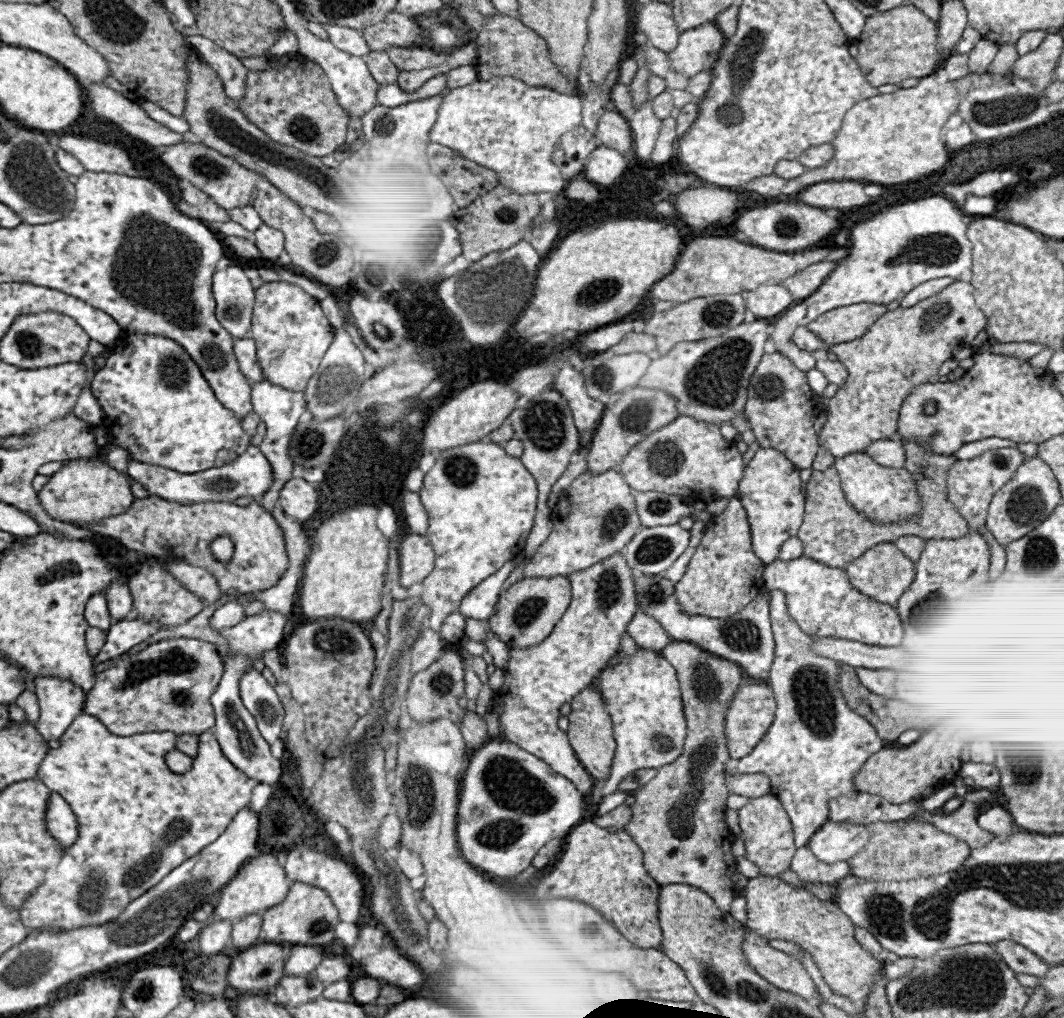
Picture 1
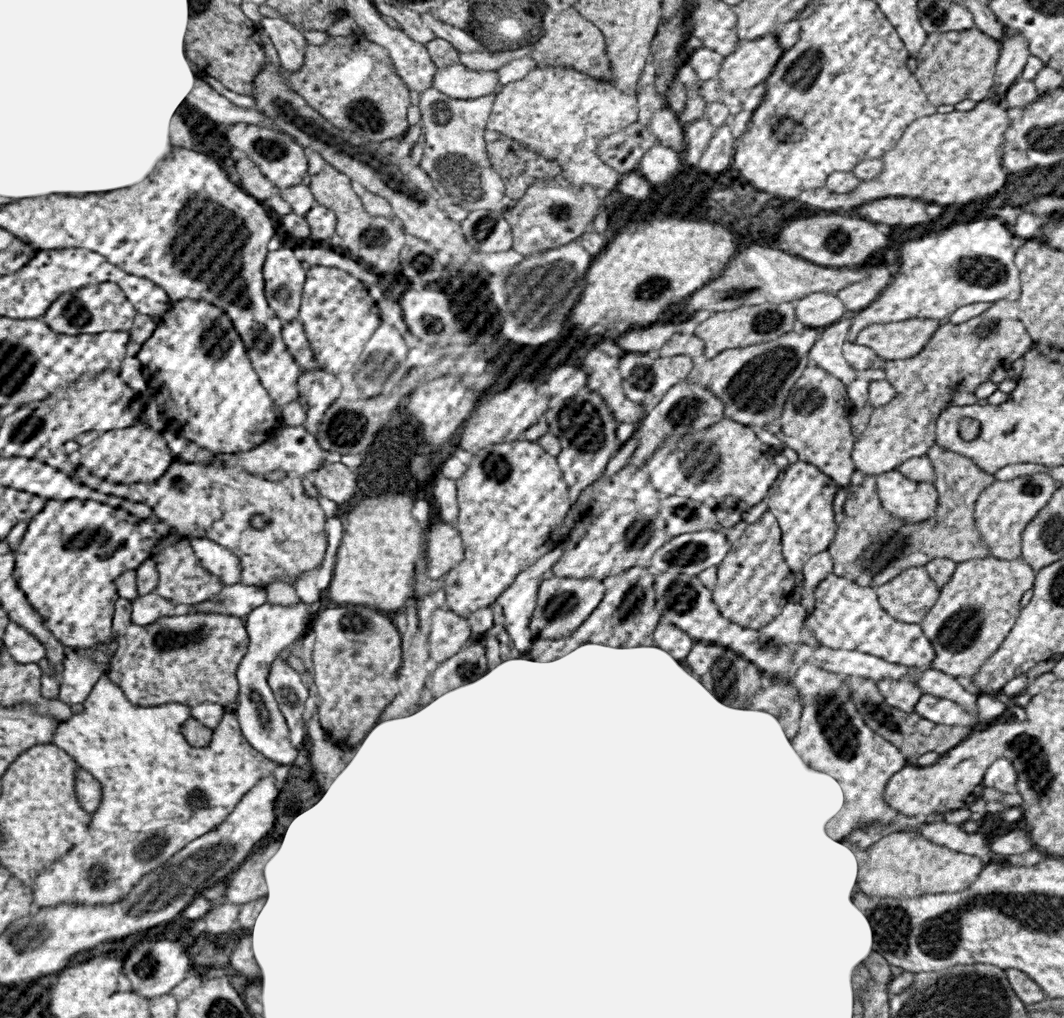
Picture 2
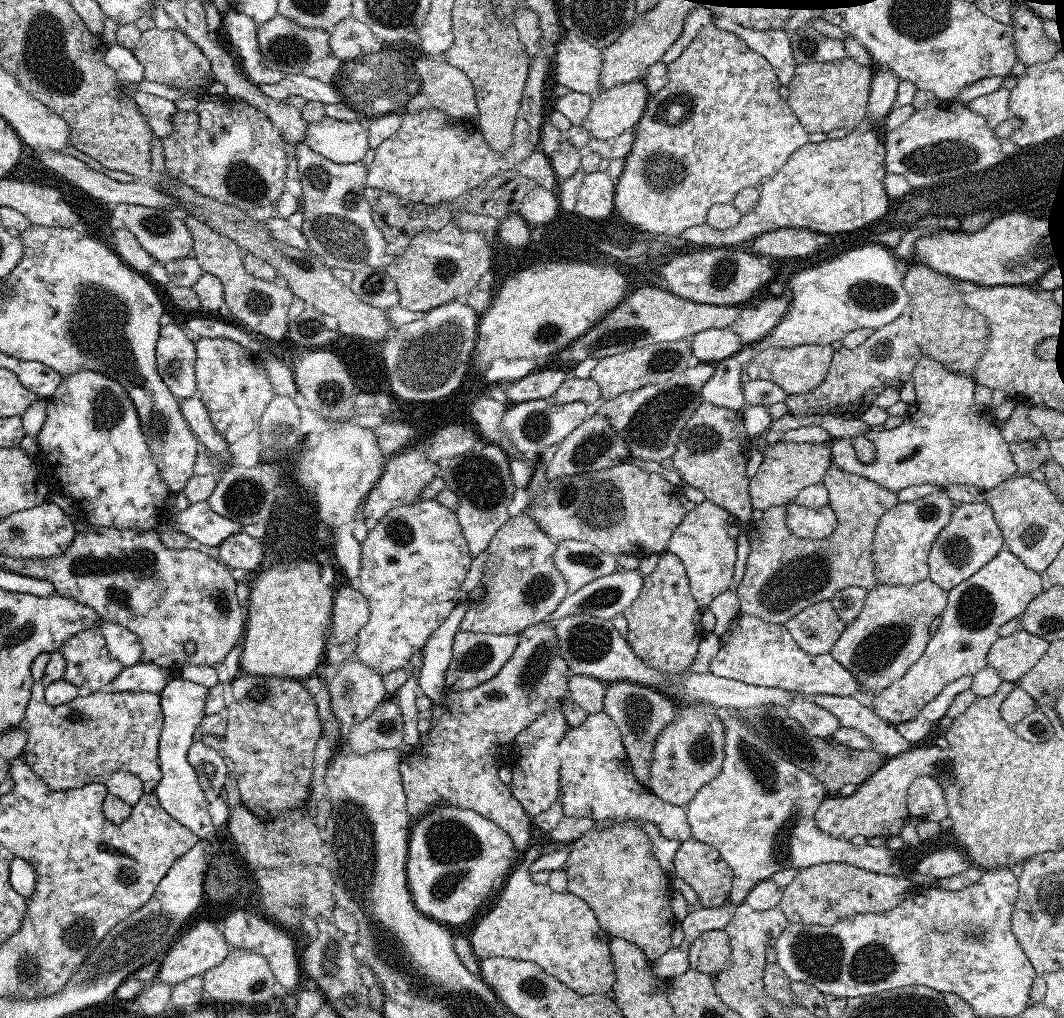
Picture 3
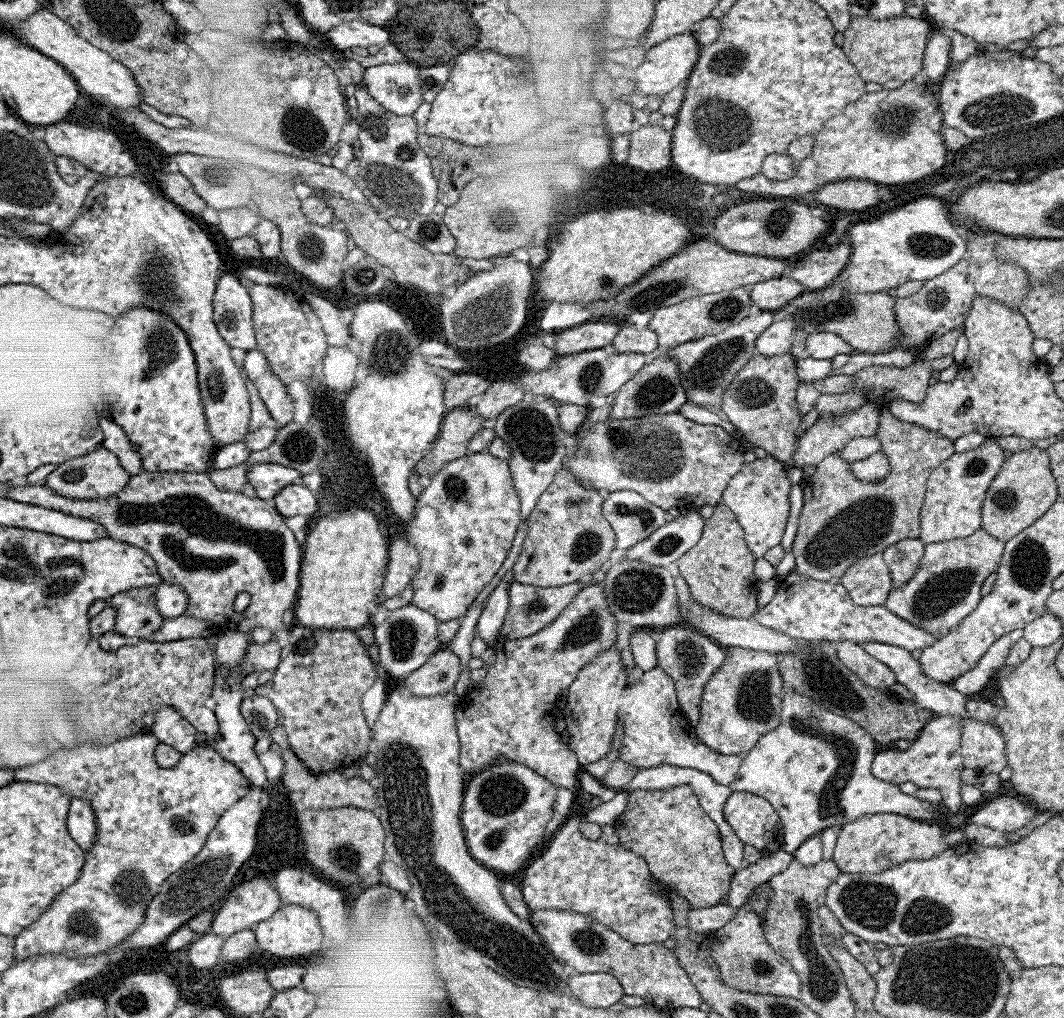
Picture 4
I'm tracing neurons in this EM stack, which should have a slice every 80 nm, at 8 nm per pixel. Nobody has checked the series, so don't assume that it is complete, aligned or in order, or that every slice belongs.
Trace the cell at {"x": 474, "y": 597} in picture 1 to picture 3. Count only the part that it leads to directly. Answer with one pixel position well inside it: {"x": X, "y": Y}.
{"x": 436, "y": 654}

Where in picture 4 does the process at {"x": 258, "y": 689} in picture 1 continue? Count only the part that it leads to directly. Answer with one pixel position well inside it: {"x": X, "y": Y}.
{"x": 259, "y": 712}

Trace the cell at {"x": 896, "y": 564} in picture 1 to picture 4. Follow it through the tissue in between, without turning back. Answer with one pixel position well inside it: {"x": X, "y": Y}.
{"x": 868, "y": 582}

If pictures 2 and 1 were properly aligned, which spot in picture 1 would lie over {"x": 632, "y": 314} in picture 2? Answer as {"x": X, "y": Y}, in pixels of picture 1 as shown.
{"x": 583, "y": 313}

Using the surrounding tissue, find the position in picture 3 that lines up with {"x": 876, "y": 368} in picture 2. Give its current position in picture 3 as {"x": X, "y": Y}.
{"x": 773, "y": 401}

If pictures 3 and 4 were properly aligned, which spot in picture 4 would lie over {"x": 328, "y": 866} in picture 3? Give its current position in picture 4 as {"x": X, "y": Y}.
{"x": 383, "y": 815}

